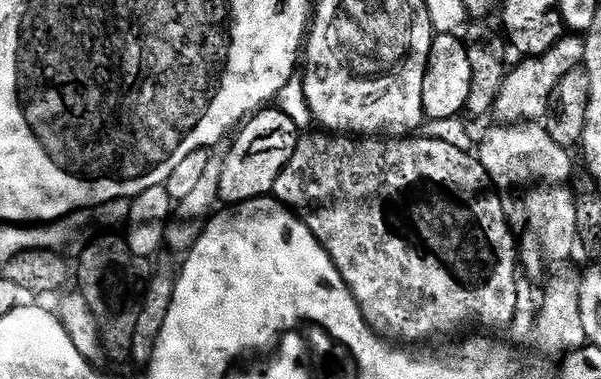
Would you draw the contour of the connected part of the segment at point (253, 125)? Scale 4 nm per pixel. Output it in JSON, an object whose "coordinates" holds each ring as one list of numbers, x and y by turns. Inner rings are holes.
{"coordinates":[[263,110,253,113,237,129,233,137,234,145,222,164,222,173,216,179,217,199,226,204,242,204,245,200,254,200,257,196,269,197,274,191,276,178,292,158,294,147,300,139,299,129,292,118,281,110]]}

